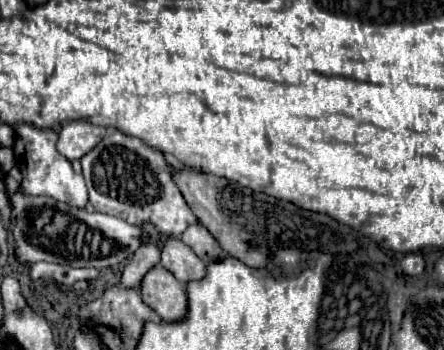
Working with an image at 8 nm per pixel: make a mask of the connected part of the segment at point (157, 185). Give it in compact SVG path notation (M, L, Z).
M109 131L103 141L81 159L81 167L89 189L89 201L99 213L125 219L133 225L151 223L157 231L175 237L179 237L189 225L197 223L195 213L189 209L183 193L173 181L175 169L159 151L143 145L135 137Z

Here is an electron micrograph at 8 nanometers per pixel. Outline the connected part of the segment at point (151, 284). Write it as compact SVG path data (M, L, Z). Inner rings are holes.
M153 267L141 283L143 301L165 321L177 323L187 315L187 289L165 267Z

